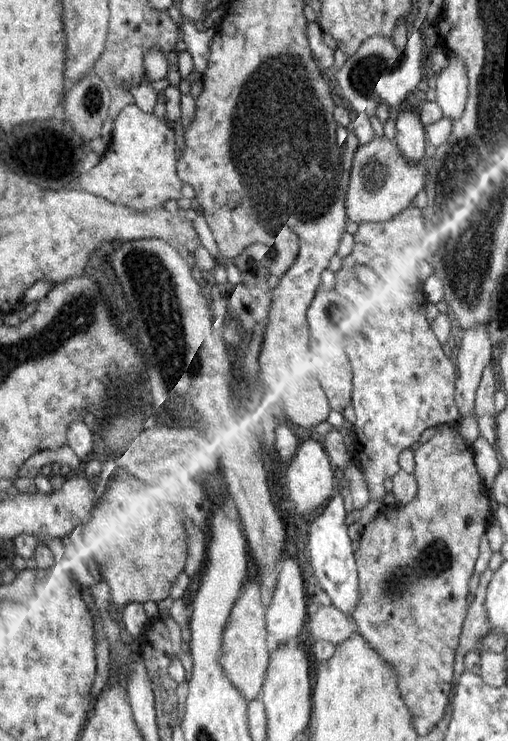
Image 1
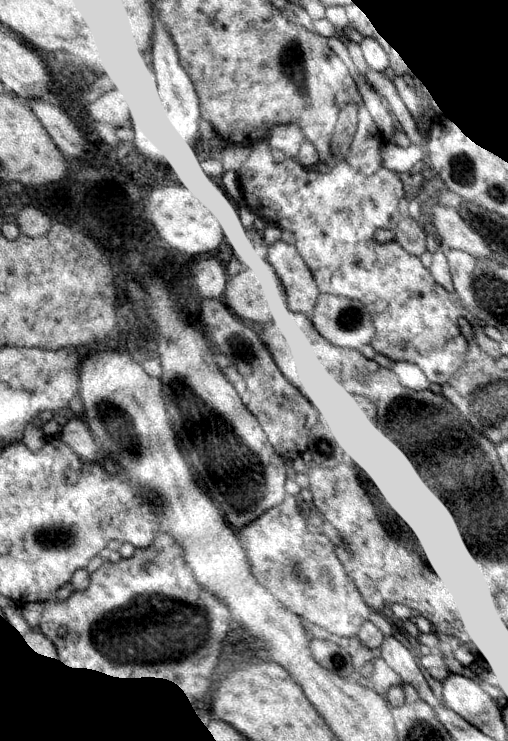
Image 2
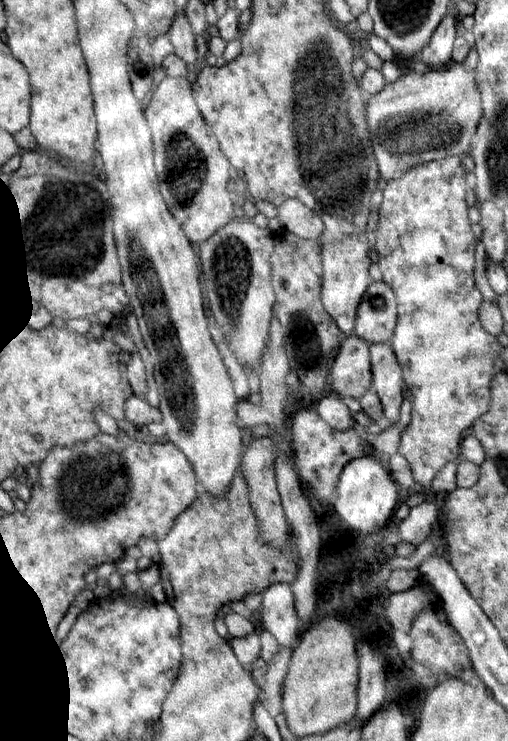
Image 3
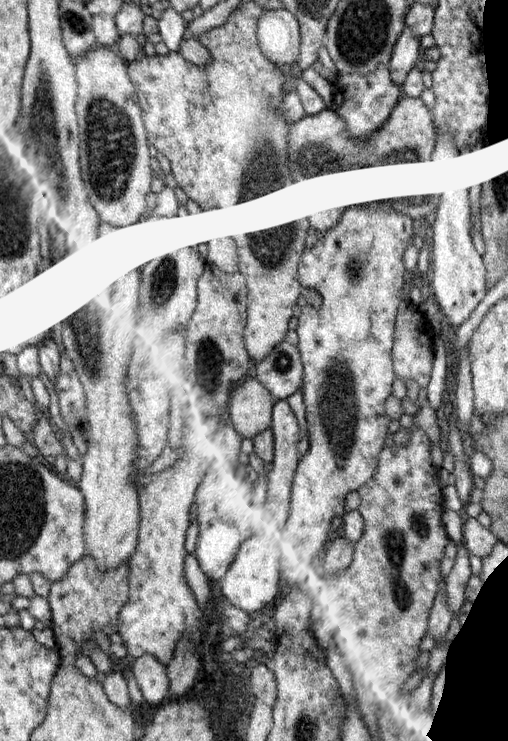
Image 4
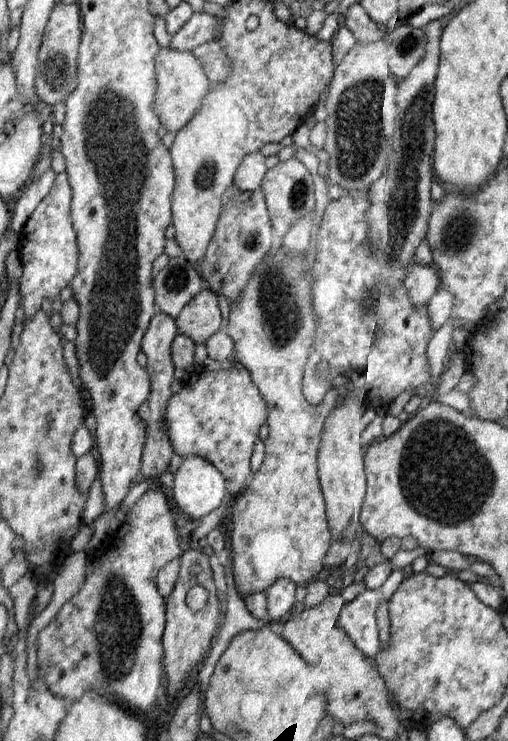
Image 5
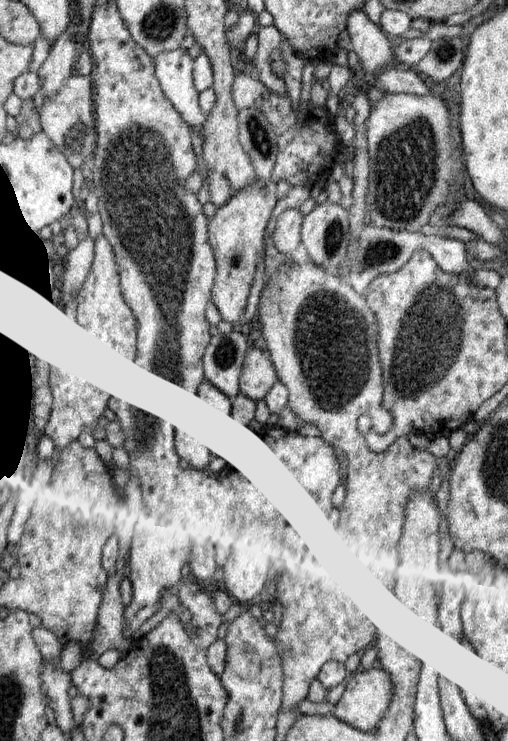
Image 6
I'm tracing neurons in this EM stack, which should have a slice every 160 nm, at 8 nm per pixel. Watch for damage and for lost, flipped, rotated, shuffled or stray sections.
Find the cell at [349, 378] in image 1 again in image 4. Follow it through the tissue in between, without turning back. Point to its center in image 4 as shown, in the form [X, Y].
[286, 431]

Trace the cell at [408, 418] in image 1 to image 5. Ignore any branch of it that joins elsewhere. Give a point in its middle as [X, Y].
[121, 177]

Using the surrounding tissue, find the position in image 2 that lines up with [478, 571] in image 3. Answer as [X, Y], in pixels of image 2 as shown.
[205, 71]

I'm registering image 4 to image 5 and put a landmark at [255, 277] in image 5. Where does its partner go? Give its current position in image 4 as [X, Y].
[202, 349]

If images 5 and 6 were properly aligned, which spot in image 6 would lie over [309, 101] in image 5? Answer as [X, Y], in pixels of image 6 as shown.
[339, 159]

